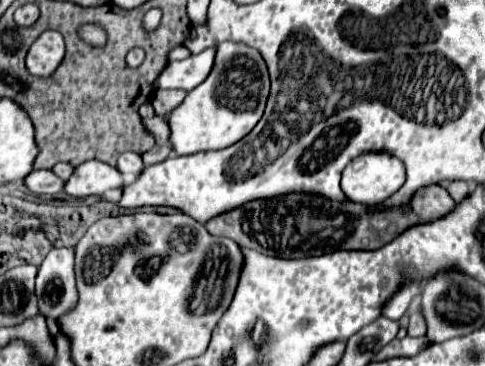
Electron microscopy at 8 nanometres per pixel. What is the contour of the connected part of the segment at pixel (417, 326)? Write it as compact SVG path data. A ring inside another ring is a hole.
M414 313L410 315L410 321L408 321L408 337L422 337L426 335L426 323L422 319L422 313Z

